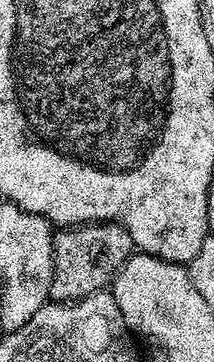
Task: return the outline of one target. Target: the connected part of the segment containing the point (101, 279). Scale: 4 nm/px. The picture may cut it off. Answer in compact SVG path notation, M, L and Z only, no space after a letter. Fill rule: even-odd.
M91 222L57 229L51 237L53 254L50 300L71 303L105 289L133 255L131 235L125 227L113 222Z

